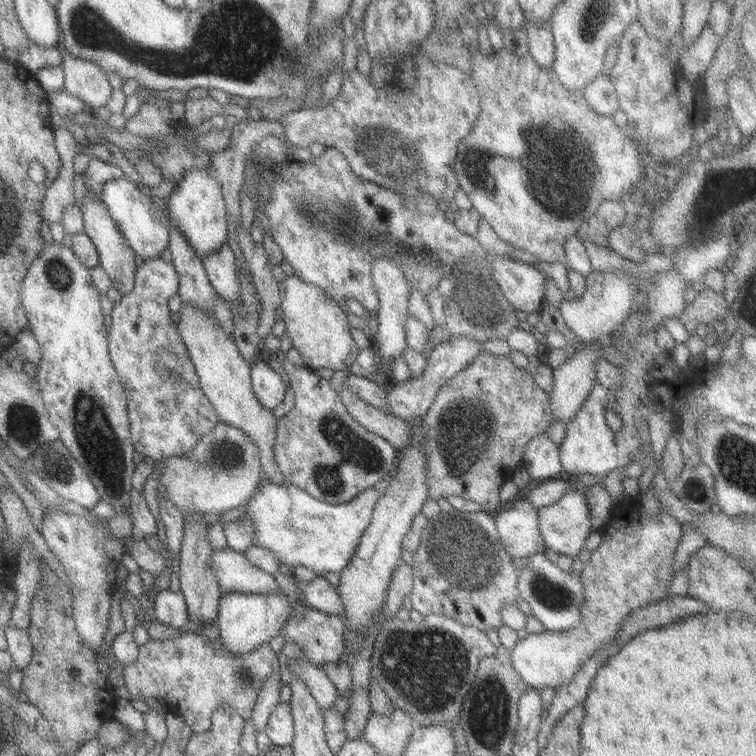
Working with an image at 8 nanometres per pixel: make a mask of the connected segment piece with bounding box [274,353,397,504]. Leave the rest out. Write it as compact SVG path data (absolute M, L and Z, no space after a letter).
M284 354L276 355L282 362L286 374L290 377L290 385L294 390L294 407L277 419L276 441L274 452L278 468L286 483L301 488L316 500L326 501L328 504L342 504L356 498L363 490L370 488L382 479L389 479L388 472L394 468L396 448L384 438L365 429L346 410L338 393L329 380L324 378L324 384L304 384L306 382L306 366L294 366Z

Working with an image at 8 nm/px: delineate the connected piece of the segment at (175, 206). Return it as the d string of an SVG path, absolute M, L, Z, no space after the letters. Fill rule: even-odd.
M192 169L186 173L171 193L167 208L170 209L172 223L201 259L214 254L227 243L226 237L229 231L227 230L226 202L222 197L220 185L214 180L209 169L202 169L202 171Z

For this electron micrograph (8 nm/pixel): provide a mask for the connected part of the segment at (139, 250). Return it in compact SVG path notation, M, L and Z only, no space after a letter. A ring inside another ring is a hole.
M126 178L110 180L101 188L102 205L108 210L108 215L124 234L128 246L143 259L154 259L166 250L169 245L169 224L166 211L158 208L145 189L136 186Z

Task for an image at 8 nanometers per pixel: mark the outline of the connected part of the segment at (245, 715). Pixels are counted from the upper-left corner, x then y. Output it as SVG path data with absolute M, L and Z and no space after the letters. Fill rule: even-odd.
M192 629L172 640L147 638L147 641L139 647L136 661L124 665L121 694L130 701L155 698L162 709L184 720L194 733L206 732L211 726L212 713L224 705L238 712L244 721L250 720L264 681L280 676L278 653L268 643L246 654L234 654Z

